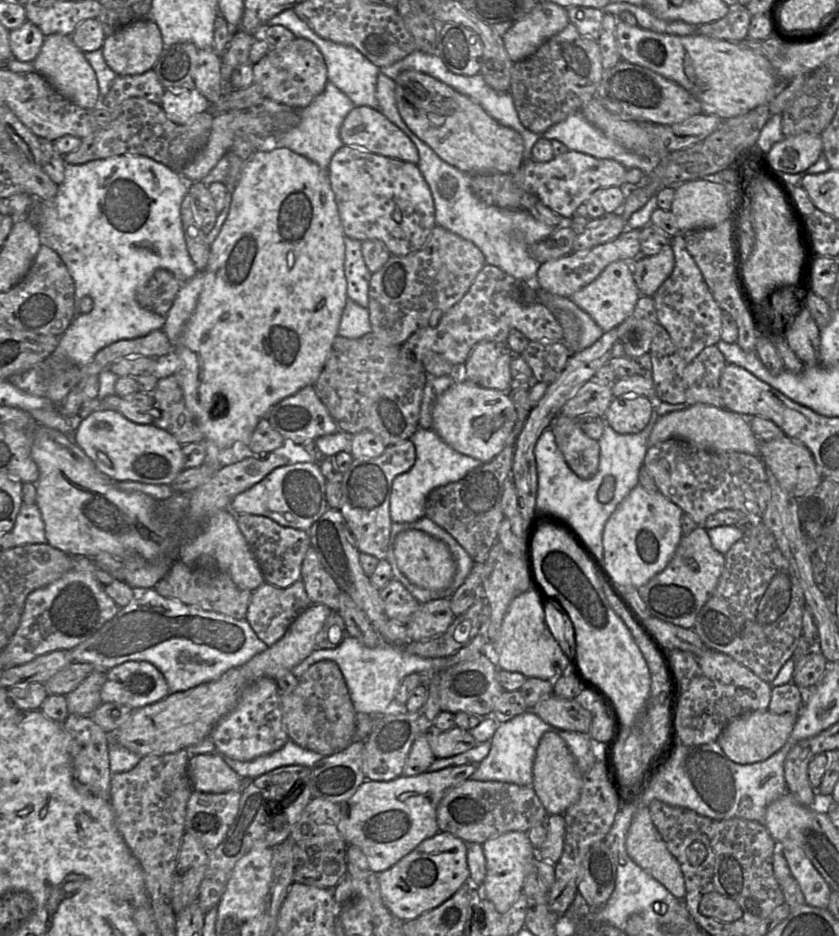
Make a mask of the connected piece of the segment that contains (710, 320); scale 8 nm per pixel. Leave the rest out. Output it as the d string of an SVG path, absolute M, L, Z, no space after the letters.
M684 234L671 237L675 265L671 275L653 296L658 323L665 328L680 356L693 361L706 347L721 340L722 310L714 300L702 273L686 249Z

